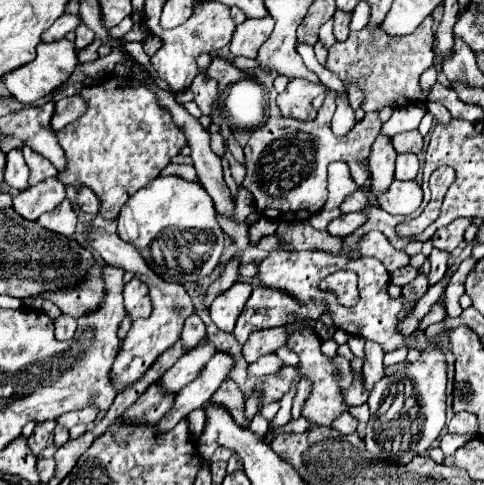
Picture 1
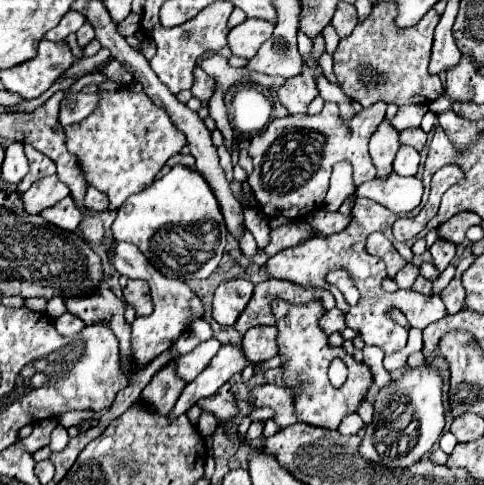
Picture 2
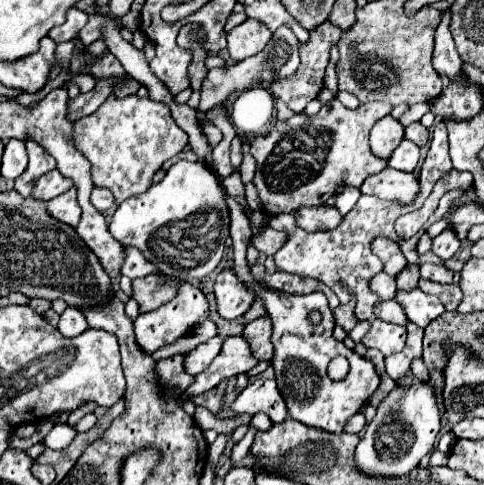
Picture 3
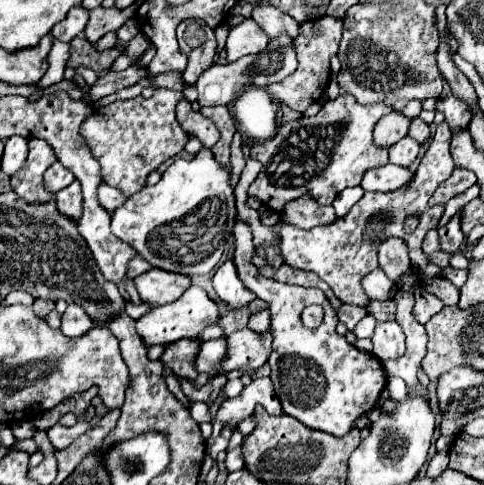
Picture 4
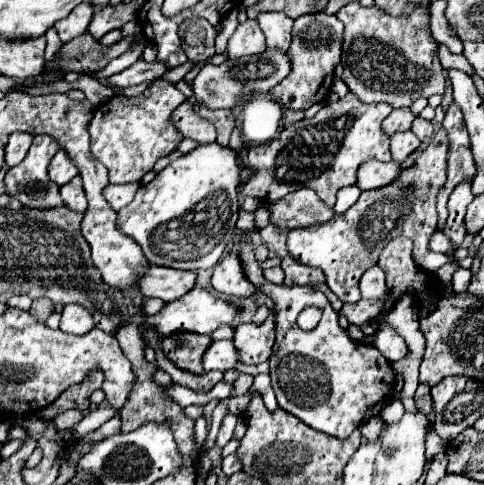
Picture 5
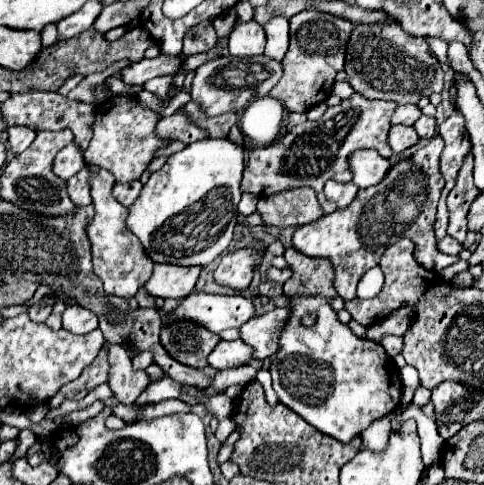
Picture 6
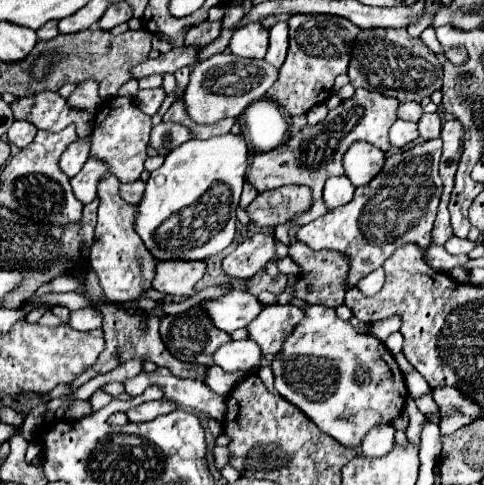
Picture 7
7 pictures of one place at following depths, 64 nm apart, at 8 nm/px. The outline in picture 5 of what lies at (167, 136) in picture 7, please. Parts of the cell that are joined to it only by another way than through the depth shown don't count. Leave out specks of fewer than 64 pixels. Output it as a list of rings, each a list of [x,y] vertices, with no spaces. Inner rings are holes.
[[[182,102],[174,112],[172,112],[172,124],[184,138],[192,138],[200,144],[208,144],[216,140],[216,130],[208,120],[202,120],[200,116],[194,114],[190,102]]]

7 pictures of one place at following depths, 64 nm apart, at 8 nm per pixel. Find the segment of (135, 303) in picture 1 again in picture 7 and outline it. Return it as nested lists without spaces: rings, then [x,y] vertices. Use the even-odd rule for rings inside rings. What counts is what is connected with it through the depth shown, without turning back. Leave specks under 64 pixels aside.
[[[162,260],[152,286],[170,296],[190,296],[204,272],[206,260]]]

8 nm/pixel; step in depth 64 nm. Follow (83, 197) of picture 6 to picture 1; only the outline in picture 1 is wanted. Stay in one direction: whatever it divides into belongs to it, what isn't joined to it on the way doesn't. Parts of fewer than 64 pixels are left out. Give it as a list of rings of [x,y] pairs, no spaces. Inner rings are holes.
[[[66,198],[52,212],[46,212],[44,216],[40,216],[38,222],[40,222],[40,226],[44,226],[52,232],[58,232],[62,236],[72,236],[76,230],[76,224],[78,224],[78,214],[76,214],[72,202]]]

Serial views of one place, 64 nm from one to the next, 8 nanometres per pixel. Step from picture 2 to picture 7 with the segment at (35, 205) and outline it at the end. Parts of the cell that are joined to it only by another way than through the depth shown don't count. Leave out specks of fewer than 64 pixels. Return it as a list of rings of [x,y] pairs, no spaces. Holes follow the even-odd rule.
[[[76,140],[64,150],[64,154],[60,158],[60,168],[64,174],[68,174],[72,178],[82,170],[82,166],[86,164],[88,158],[90,158],[88,140]]]

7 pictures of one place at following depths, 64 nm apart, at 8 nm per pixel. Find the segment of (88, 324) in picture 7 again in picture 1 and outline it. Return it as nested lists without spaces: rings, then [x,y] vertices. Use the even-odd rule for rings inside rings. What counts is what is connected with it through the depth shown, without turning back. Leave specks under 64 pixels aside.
[[[62,314],[62,316],[58,316],[54,320],[54,326],[56,326],[56,338],[58,340],[68,340],[68,338],[74,336],[74,332],[78,328],[78,320],[72,318],[72,316],[64,316]]]

